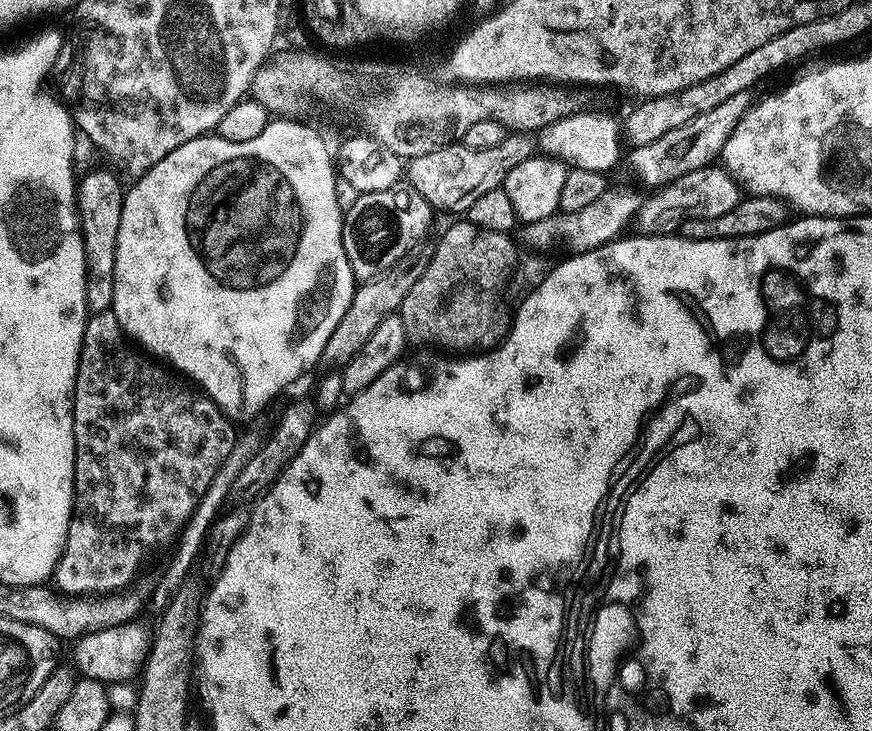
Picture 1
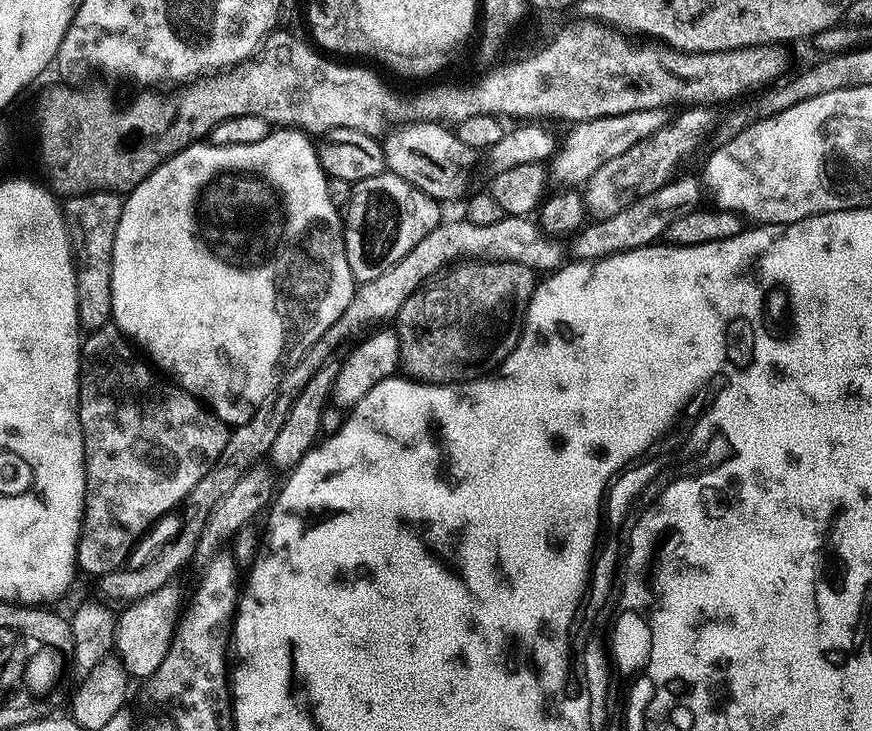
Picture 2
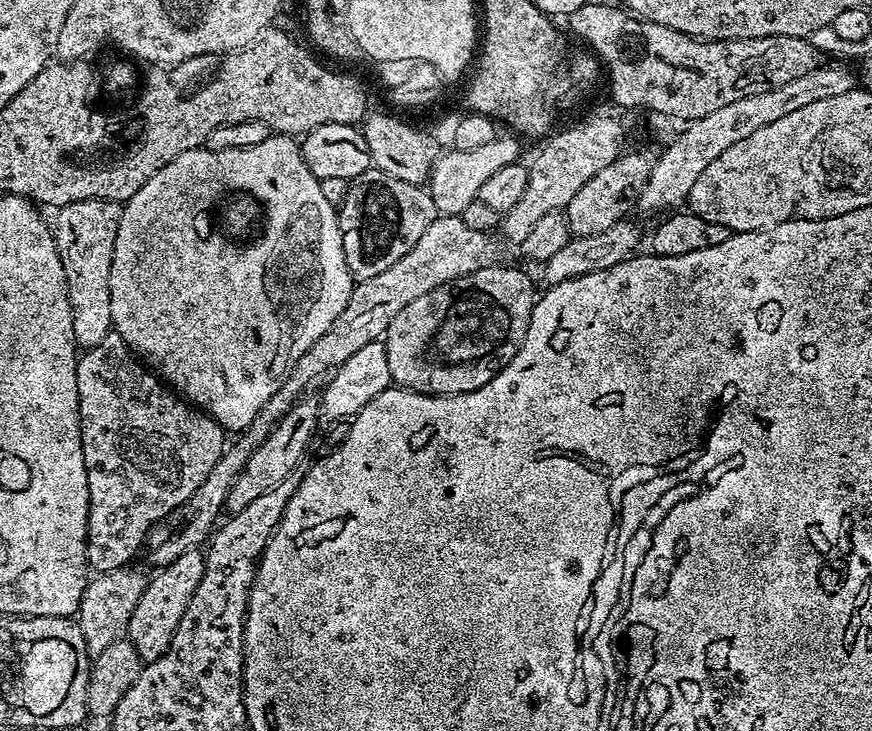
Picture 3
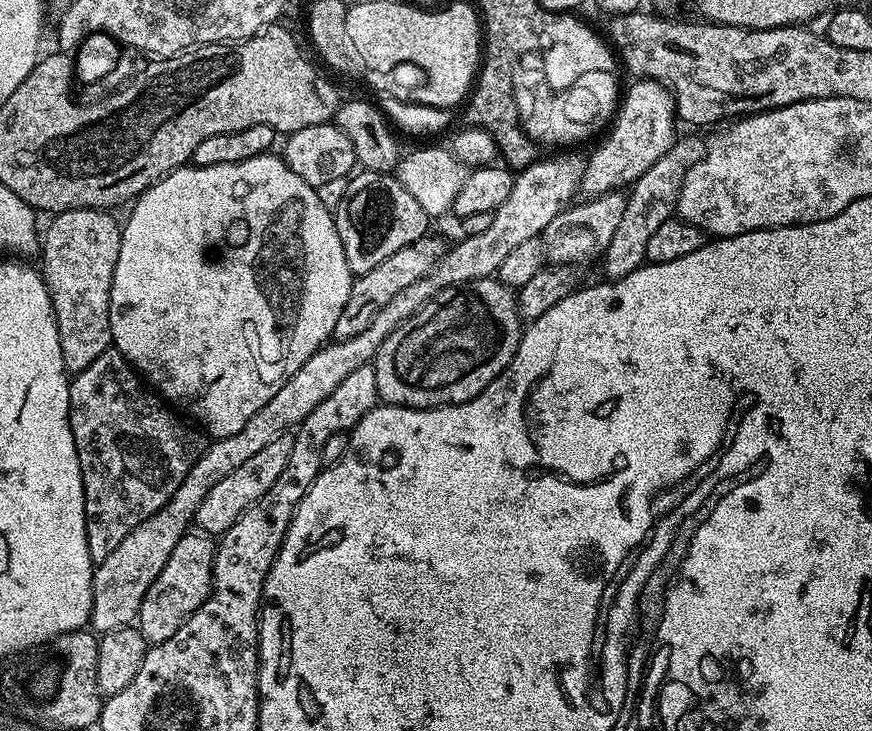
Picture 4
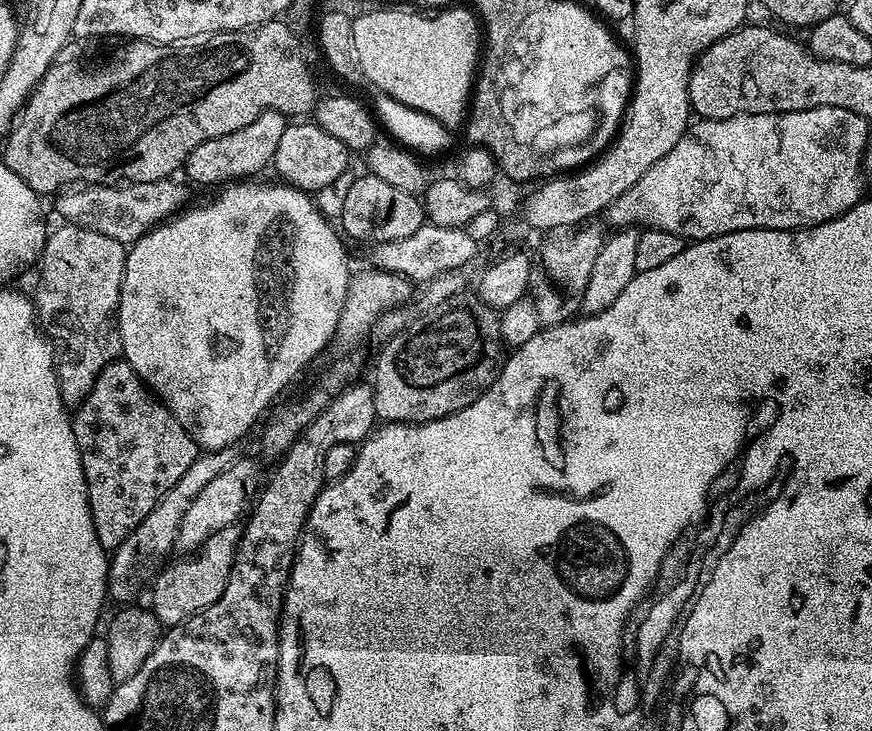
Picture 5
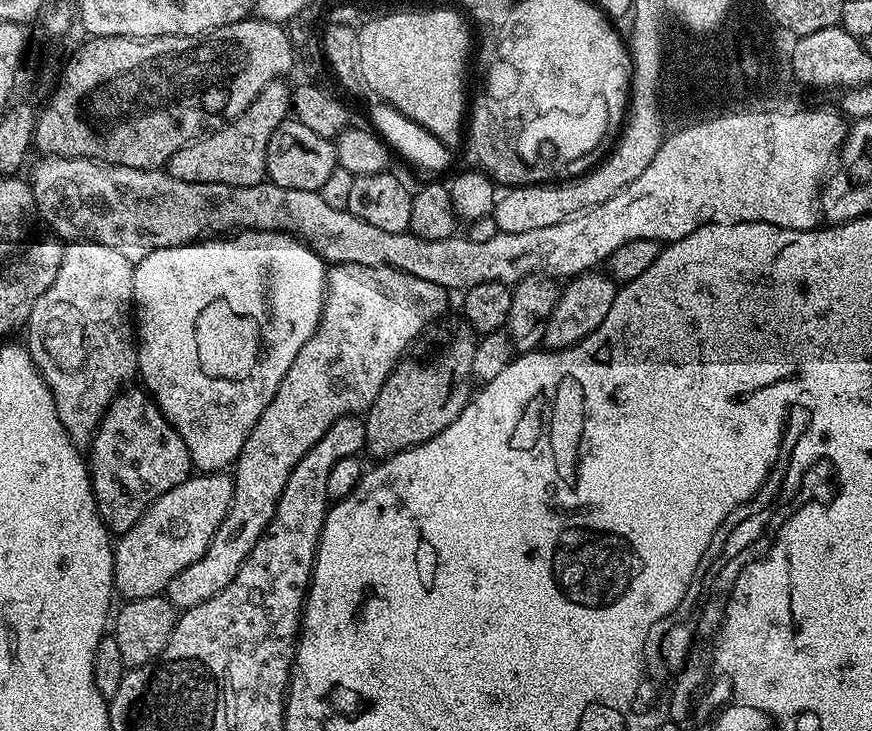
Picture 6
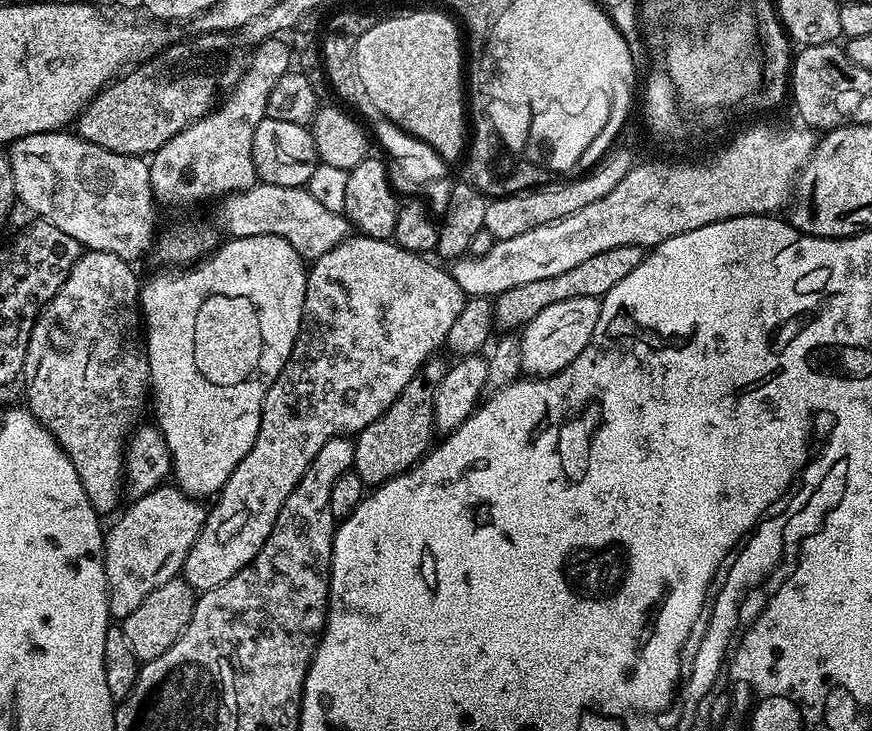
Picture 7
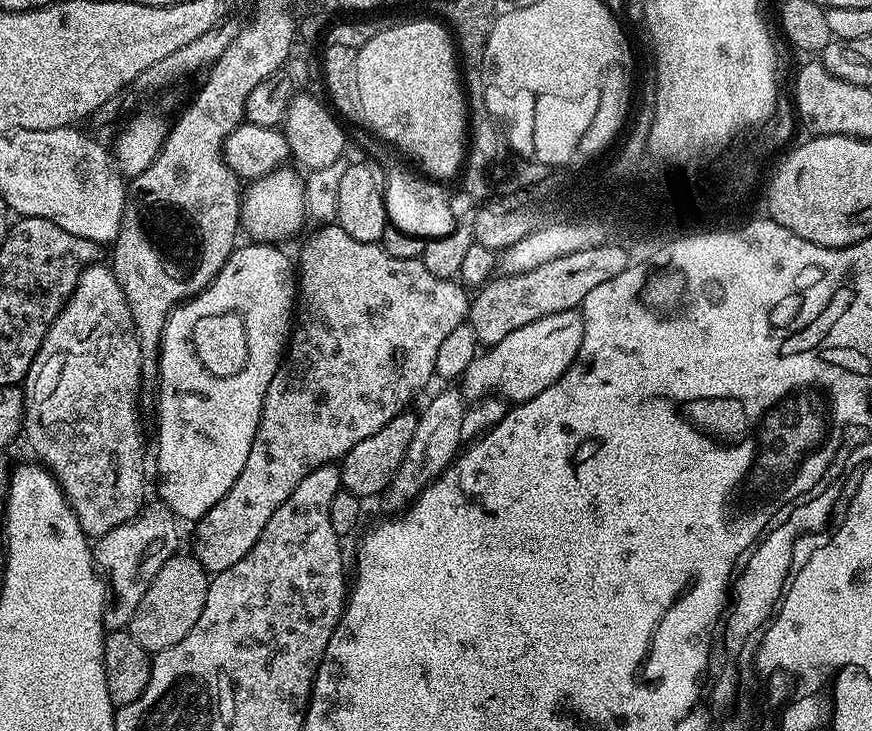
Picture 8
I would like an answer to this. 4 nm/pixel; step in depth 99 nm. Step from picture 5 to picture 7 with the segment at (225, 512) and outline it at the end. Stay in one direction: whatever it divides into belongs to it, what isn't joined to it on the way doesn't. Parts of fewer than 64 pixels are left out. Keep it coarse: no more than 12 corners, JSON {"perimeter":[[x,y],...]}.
{"perimeter":[[175,486],[104,537],[108,615],[181,575],[206,508]]}

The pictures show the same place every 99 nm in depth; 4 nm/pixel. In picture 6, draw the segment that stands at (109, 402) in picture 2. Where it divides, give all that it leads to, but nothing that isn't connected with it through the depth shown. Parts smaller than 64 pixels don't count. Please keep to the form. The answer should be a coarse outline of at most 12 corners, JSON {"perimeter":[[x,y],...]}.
{"perimeter":[[143,387],[116,393],[86,452],[112,534],[194,472]]}

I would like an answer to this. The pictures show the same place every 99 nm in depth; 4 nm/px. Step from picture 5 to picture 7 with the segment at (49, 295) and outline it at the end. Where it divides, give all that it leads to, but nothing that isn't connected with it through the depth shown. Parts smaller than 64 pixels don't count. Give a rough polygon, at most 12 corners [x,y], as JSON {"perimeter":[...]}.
{"perimeter":[[81,254],[40,311],[26,407],[98,514],[150,396],[142,284]]}

